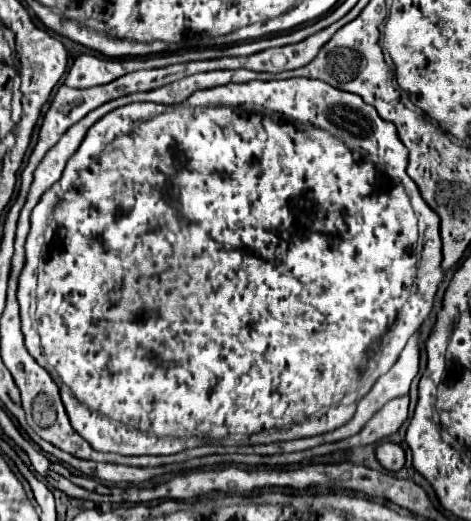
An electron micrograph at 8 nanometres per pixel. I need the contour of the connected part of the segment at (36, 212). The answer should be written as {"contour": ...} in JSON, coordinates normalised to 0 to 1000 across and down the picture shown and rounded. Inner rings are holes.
{"contour":[[[618,150],[618,154],[575,154],[575,157],[550,157],[550,154],[537,154],[537,157],[520,157],[520,161],[482,161],[482,165],[461,165],[461,169],[439,169],[439,173],[418,173],[418,177],[414,177],[414,180],[406,180],[406,184],[401,184],[401,188],[397,188],[397,192],[393,192],[393,196],[384,196],[384,200],[372,200],[372,203],[367,203],[367,211],[359,211],[359,215],[355,215],[355,203],[350,203],[350,200],[316,200],[316,196],[295,196],[295,200],[270,200],[270,203],[261,203],[261,207],[248,207],[248,211],[240,211],[240,215],[231,215],[231,219],[227,219],[227,223],[219,223],[219,226],[214,226],[214,230],[210,230],[210,234],[202,234],[202,238],[197,238],[197,242],[193,242],[193,246],[189,246],[189,253],[185,253],[185,261],[180,261],[180,269],[176,269],[176,273],[172,273],[172,280],[168,280],[168,288],[163,288],[163,292],[159,292],[159,296],[155,296],[155,299],[151,299],[151,307],[146,307],[146,311],[142,311],[142,322],[138,322],[138,326],[134,326],[134,338],[130,338],[130,342],[125,342],[125,349],[117,349],[117,353],[113,353],[113,357],[108,357],[108,361],[104,361],[104,365],[100,365],[100,369],[96,369],[96,372],[91,372],[91,376],[87,376],[87,384],[83,384],[83,392],[79,392],[79,395],[74,395],[74,399],[70,399],[70,407],[66,407],[66,441],[62,441],[62,453],[57,453],[57,464],[53,464],[53,511],[49,511],[49,518],[45,518],[45,530],[40,530],[40,553],[36,553],[36,576],[40,576],[40,587],[45,587],[45,637],[49,637],[49,645],[53,645],[53,668],[57,668],[57,676],[62,676],[62,679],[66,679],[66,683],[70,683],[70,687],[74,687],[74,695],[79,695],[79,699],[83,699],[83,702],[91,702],[91,706],[96,706],[96,710],[104,710],[104,714],[108,714],[108,726],[113,726],[113,729],[117,729],[117,733],[121,733],[121,737],[125,737],[125,745],[130,745],[130,768],[134,768],[134,779],[138,779],[138,787],[142,787],[142,798],[146,798],[146,806],[151,806],[151,818],[155,818],[155,821],[159,821],[159,829],[163,829],[163,833],[168,833],[168,837],[176,837],[176,841],[180,841],[180,845],[185,845],[185,848],[189,848],[189,852],[193,852],[193,860],[197,860],[197,864],[210,864],[210,868],[240,868],[240,871],[261,871],[261,875],[299,875],[299,871],[376,871],[376,868],[389,868],[389,864],[397,864],[397,860],[418,860],[418,856],[431,856],[431,852],[490,852],[490,845],[503,845],[503,848],[499,848],[499,852],[580,852],[580,848],[605,848],[605,845],[626,845],[626,841],[656,841],[656,837],[673,837],[673,833],[690,833],[690,829],[699,829],[699,825],[711,825],[711,821],[715,821],[715,818],[728,818],[728,814],[732,814],[732,810],[737,810],[737,806],[741,806],[741,802],[745,802],[745,798],[737,798],[737,795],[699,795],[699,783],[703,783],[703,779],[715,779],[715,775],[720,775],[720,779],[737,779],[737,772],[745,772],[745,779],[758,779],[758,772],[762,772],[762,768],[766,768],[766,764],[771,764],[771,760],[775,760],[775,756],[779,756],[779,752],[783,752],[783,749],[788,749],[788,745],[790,745],[790,741],[792,741],[792,737],[796,737],[796,729],[800,729],[800,726],[805,726],[805,722],[809,722],[809,718],[817,718],[817,714],[822,714],[822,710],[826,710],[826,706],[830,706],[830,702],[834,702],[834,699],[839,699],[839,691],[843,691],[843,687],[847,687],[847,679],[851,679],[851,672],[856,672],[856,664],[860,664],[860,662],[862,662],[862,658],[864,658],[864,653],[868,653],[868,645],[873,645],[873,641],[881,641],[881,637],[885,637],[885,633],[890,633],[890,630],[892,630],[892,626],[894,626],[894,622],[898,622],[898,614],[902,614],[902,610],[907,610],[907,608],[909,608],[909,607],[911,607],[911,603],[913,603],[913,599],[915,599],[915,595],[917,595],[917,591],[919,591],[919,572],[924,572],[924,560],[928,560],[928,553],[932,553],[932,530],[945,530],[945,522],[941,522],[941,511],[936,511],[936,495],[941,495],[941,491],[936,491],[936,464],[932,464],[932,415],[928,415],[928,411],[924,411],[924,407],[919,407],[919,403],[915,403],[915,399],[911,399],[911,395],[907,395],[907,392],[902,392],[902,384],[898,384],[898,380],[894,380],[894,372],[890,372],[890,365],[885,365],[885,357],[881,357],[881,349],[877,349],[877,345],[873,345],[873,342],[868,342],[868,338],[864,338],[864,330],[860,330],[860,322],[864,322],[864,299],[868,299],[868,288],[864,288],[864,284],[860,284],[860,276],[856,276],[856,273],[851,273],[851,269],[847,269],[847,257],[843,257],[843,246],[839,246],[839,242],[834,242],[834,238],[826,238],[826,234],[817,234],[817,230],[813,230],[813,226],[809,226],[809,223],[805,223],[805,219],[800,219],[800,211],[796,211],[796,207],[792,207],[792,203],[783,203],[783,200],[775,200],[775,196],[771,196],[771,188],[766,188],[766,184],[758,184],[758,180],[745,180],[745,177],[728,177],[728,173],[715,173],[715,169],[707,169],[707,165],[699,165],[699,161],[690,161],[690,157],[682,157],[682,154],[656,154],[656,150]],[[794,305],[798,305],[798,309],[800,309],[800,311],[813,311],[813,319],[815,319],[815,321],[817,321],[817,322],[815,322],[815,324],[813,324],[813,326],[815,326],[815,332],[817,332],[817,334],[820,334],[820,336],[822,336],[822,338],[824,338],[824,340],[826,340],[826,342],[828,342],[828,344],[832,344],[832,347],[834,347],[834,351],[837,351],[837,353],[834,353],[834,357],[832,357],[832,361],[830,361],[830,365],[828,365],[828,367],[824,367],[824,369],[817,369],[817,370],[805,370],[805,369],[800,369],[800,361],[796,361],[796,357],[792,357],[792,353],[775,353],[775,349],[779,349],[779,342],[775,342],[775,322],[779,322],[779,319],[775,319],[775,315],[779,315],[779,311],[792,311],[792,313],[794,313]],[[890,464],[892,464],[892,468],[894,468],[894,472],[896,472],[896,468],[898,468],[898,495],[894,495],[894,497],[892,497],[892,499],[890,499],[890,501],[887,501],[887,495],[885,495],[885,470],[887,470],[887,468],[890,468]],[[91,472],[96,472],[96,499],[91,499],[91,503],[87,503],[87,507],[83,507],[83,495],[87,495],[87,488],[91,488]],[[805,645],[813,645],[813,660],[809,660],[809,687],[803,687],[803,691],[800,691],[800,706],[796,706],[796,710],[792,710],[792,712],[790,712],[790,714],[788,714],[788,716],[786,716],[786,718],[783,718],[783,720],[781,720],[781,722],[773,722],[773,724],[769,724],[769,726],[766,726],[766,718],[771,718],[771,706],[775,706],[775,695],[779,695],[779,679],[783,679],[783,672],[788,672],[788,660],[796,660],[796,656],[800,656],[800,649],[805,649]]]}

